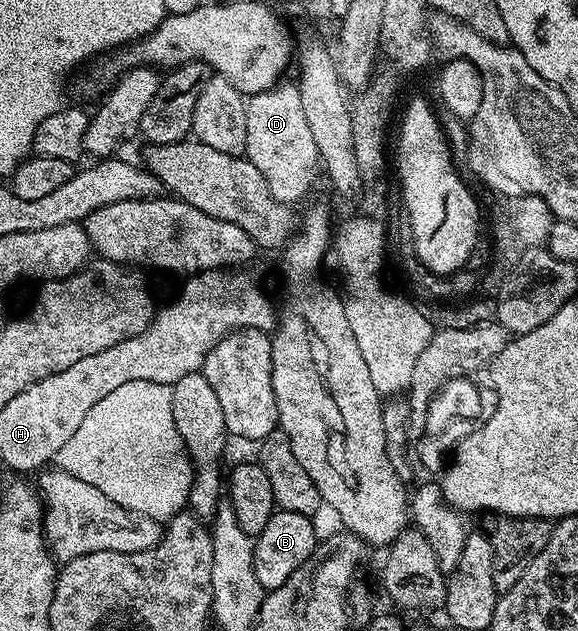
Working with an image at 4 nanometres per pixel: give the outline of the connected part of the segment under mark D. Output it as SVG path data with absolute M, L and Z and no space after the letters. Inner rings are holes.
M279 82L247 99L248 138L244 156L256 166L256 170L260 170L260 174L264 174L272 198L294 206L309 190L314 171L319 171L320 161L304 116L301 91L293 83L286 83Z

